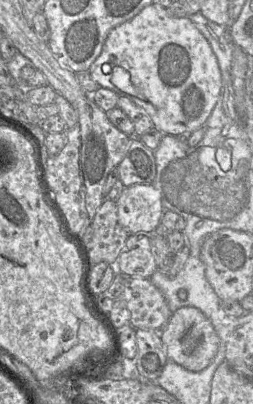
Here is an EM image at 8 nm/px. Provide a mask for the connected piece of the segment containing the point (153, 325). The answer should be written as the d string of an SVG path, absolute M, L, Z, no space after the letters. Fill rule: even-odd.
M126 277L123 299L131 313L130 325L135 329L159 332L172 315L164 295L150 278Z

